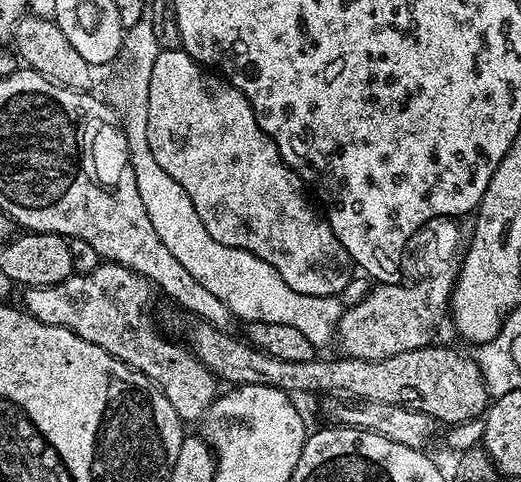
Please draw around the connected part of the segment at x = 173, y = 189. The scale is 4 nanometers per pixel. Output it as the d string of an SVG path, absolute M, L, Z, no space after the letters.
M147 19L134 27L124 30L124 38L120 44L118 55L110 62L114 72L108 77L108 94L106 100L114 112L124 109L124 117L128 117L128 150L132 156L134 175L138 183L138 195L142 195L142 207L146 207L146 215L150 215L150 223L154 223L154 231L158 231L158 239L170 247L174 259L210 291L210 295L218 295L222 303L232 312L233 318L241 322L265 321L266 323L287 323L289 327L298 327L306 339L317 347L323 347L327 341L333 340L336 325L340 322L342 305L336 297L315 297L302 295L294 291L283 279L282 275L270 263L258 259L258 255L250 255L238 247L226 247L202 227L202 219L198 219L198 211L194 211L194 203L190 203L190 195L158 167L158 159L154 159L154 151L150 151L148 142L148 112L150 111L150 71L154 71L154 59L160 54L158 43L154 39L154 31Z

